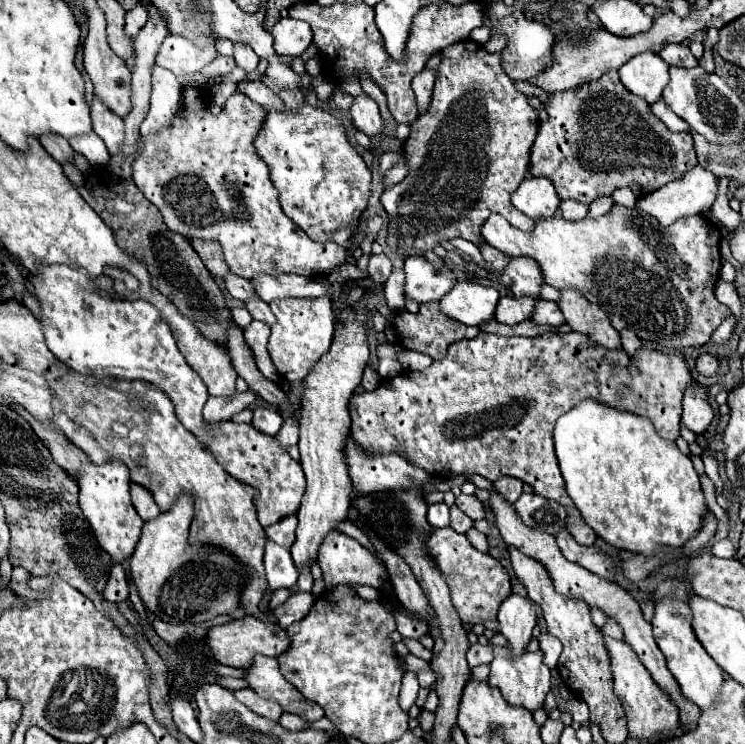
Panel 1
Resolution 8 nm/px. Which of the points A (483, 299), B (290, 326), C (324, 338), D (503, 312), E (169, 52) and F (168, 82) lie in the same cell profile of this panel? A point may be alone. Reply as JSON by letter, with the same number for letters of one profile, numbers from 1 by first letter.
{"A":1,"B":2,"C":2,"D":3,"E":4,"F":5}

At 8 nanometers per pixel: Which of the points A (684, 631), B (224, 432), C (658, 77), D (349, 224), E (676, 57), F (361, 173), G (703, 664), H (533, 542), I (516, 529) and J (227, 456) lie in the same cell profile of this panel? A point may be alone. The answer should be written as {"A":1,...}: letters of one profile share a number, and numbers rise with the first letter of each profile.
{"A":1,"B":2,"C":3,"D":4,"E":5,"F":4,"G":1,"H":6,"I":6,"J":2}

